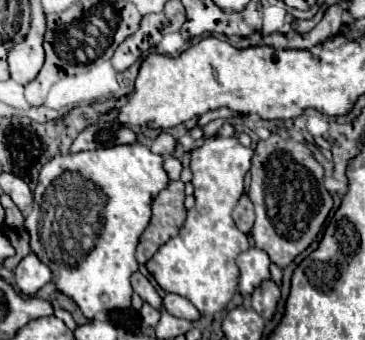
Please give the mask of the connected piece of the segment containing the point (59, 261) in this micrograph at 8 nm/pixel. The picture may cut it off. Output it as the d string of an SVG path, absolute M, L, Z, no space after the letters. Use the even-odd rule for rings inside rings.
M136 141L130 145L114 145L110 149L82 151L58 155L48 161L38 177L38 187L34 189L34 209L26 217L26 231L30 233L32 251L58 271L56 287L64 295L72 297L82 313L92 319L98 311L126 309L130 307L130 275L138 271L136 245L142 231L150 223L150 203L168 185L168 175L162 167L164 159L152 153L144 143ZM78 173L82 179L74 179ZM90 229L96 231L94 245L90 247Z

